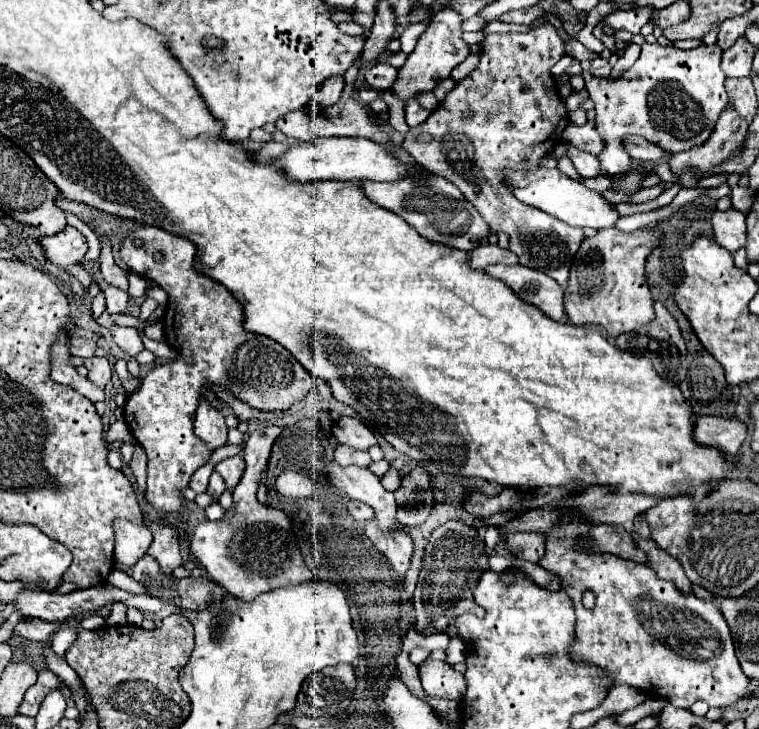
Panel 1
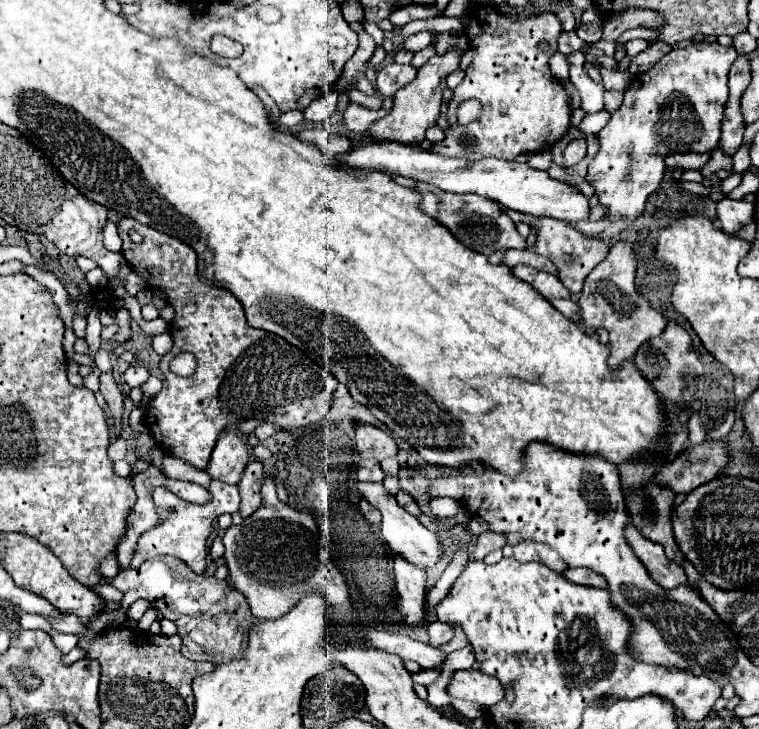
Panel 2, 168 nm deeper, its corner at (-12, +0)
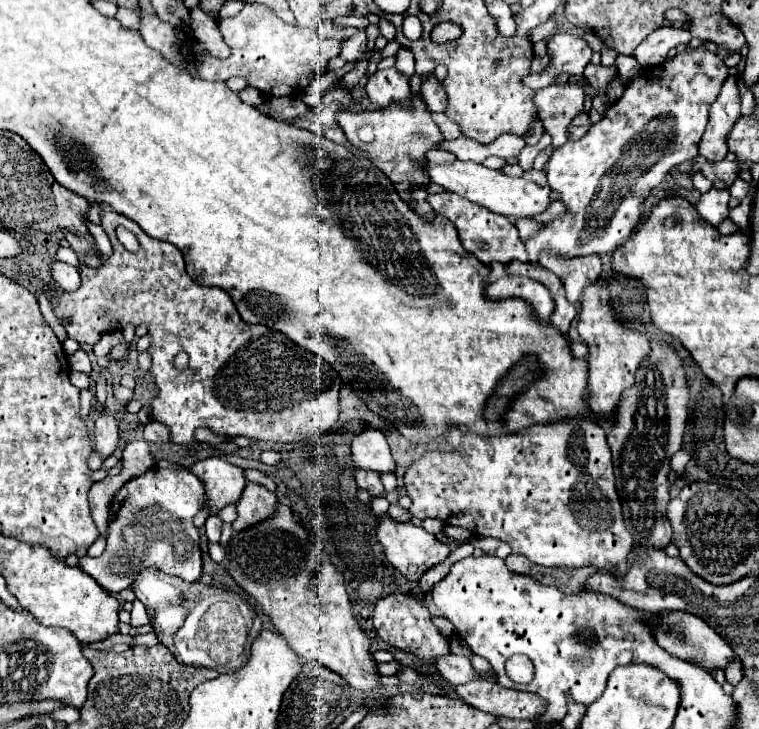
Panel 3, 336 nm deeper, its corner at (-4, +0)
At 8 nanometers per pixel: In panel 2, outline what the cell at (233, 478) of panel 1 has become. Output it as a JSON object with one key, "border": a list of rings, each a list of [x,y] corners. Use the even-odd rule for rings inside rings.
{"border":[[[250,462],[242,474],[242,480],[240,480],[240,496],[242,496],[242,502],[240,502],[240,514],[242,518],[248,518],[250,514],[254,514],[260,506],[262,506],[262,494],[260,494],[260,486],[266,478],[266,472],[262,468],[260,462]]]}

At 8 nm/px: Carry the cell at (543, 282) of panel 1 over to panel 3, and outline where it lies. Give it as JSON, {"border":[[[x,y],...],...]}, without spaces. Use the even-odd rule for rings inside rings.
{"border":[[[506,274],[488,286],[488,296],[490,298],[510,298],[510,296],[524,298],[534,306],[536,316],[544,322],[554,312],[554,300],[550,296],[550,290],[546,290],[544,284],[540,284],[528,276]]]}

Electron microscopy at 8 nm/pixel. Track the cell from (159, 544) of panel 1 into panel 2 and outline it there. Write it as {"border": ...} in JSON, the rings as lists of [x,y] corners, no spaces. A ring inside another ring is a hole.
{"border":[[[212,480],[206,486],[206,490],[212,496],[206,504],[186,502],[186,500],[178,498],[176,494],[172,494],[164,486],[158,486],[152,490],[152,502],[154,502],[156,512],[160,516],[160,524],[150,528],[148,532],[144,532],[138,538],[130,568],[138,568],[148,558],[170,554],[170,556],[180,558],[184,564],[188,564],[192,568],[192,572],[204,574],[204,570],[206,570],[206,540],[212,532],[212,520],[224,512],[238,512],[238,506],[240,506],[240,494],[238,494],[236,486],[228,486],[220,480]]]}

